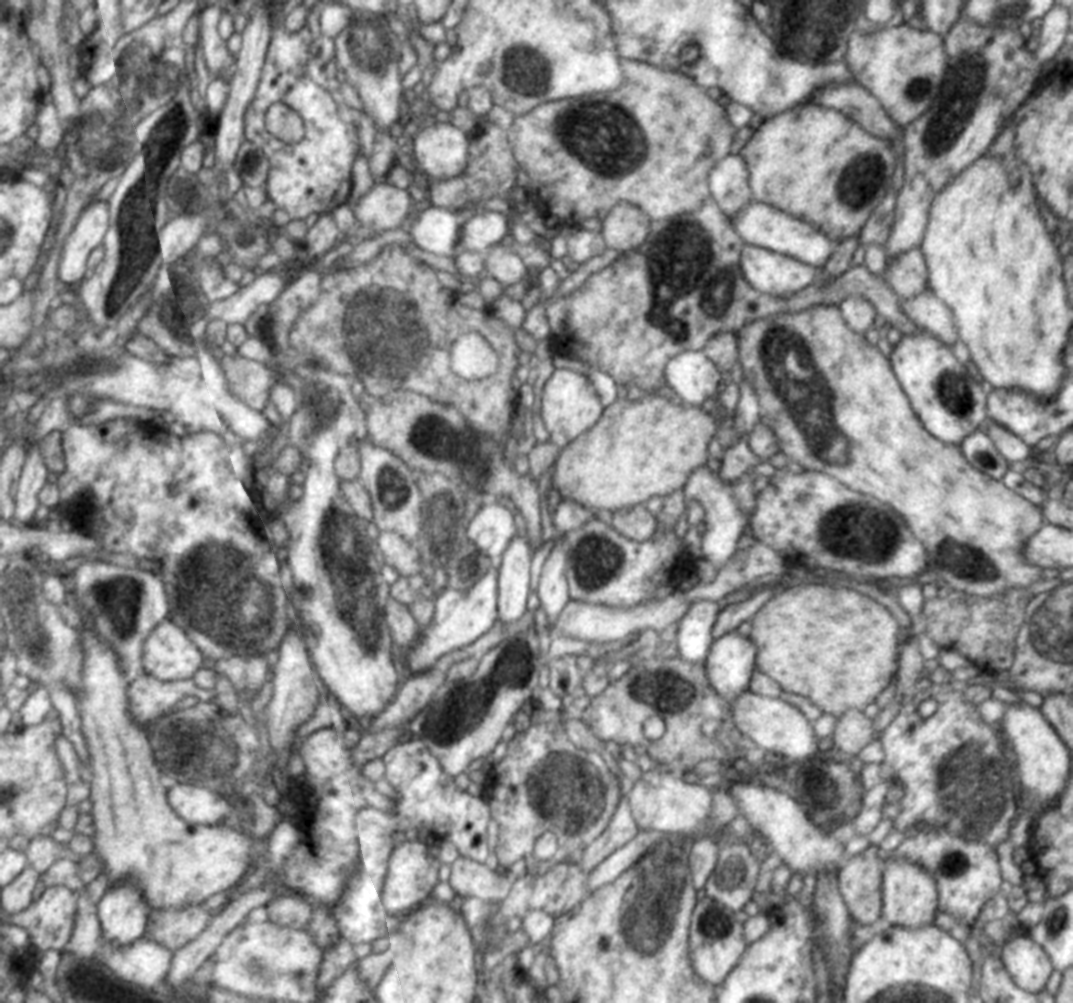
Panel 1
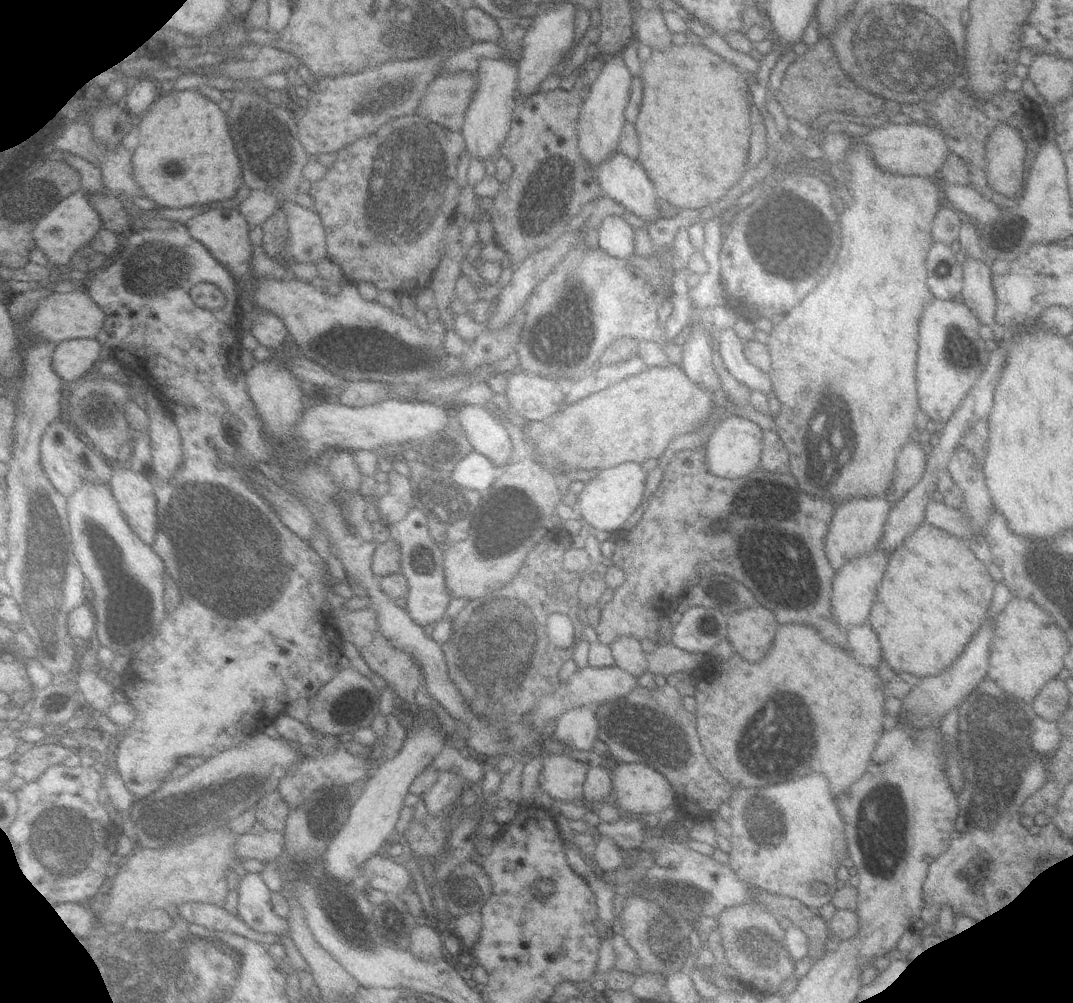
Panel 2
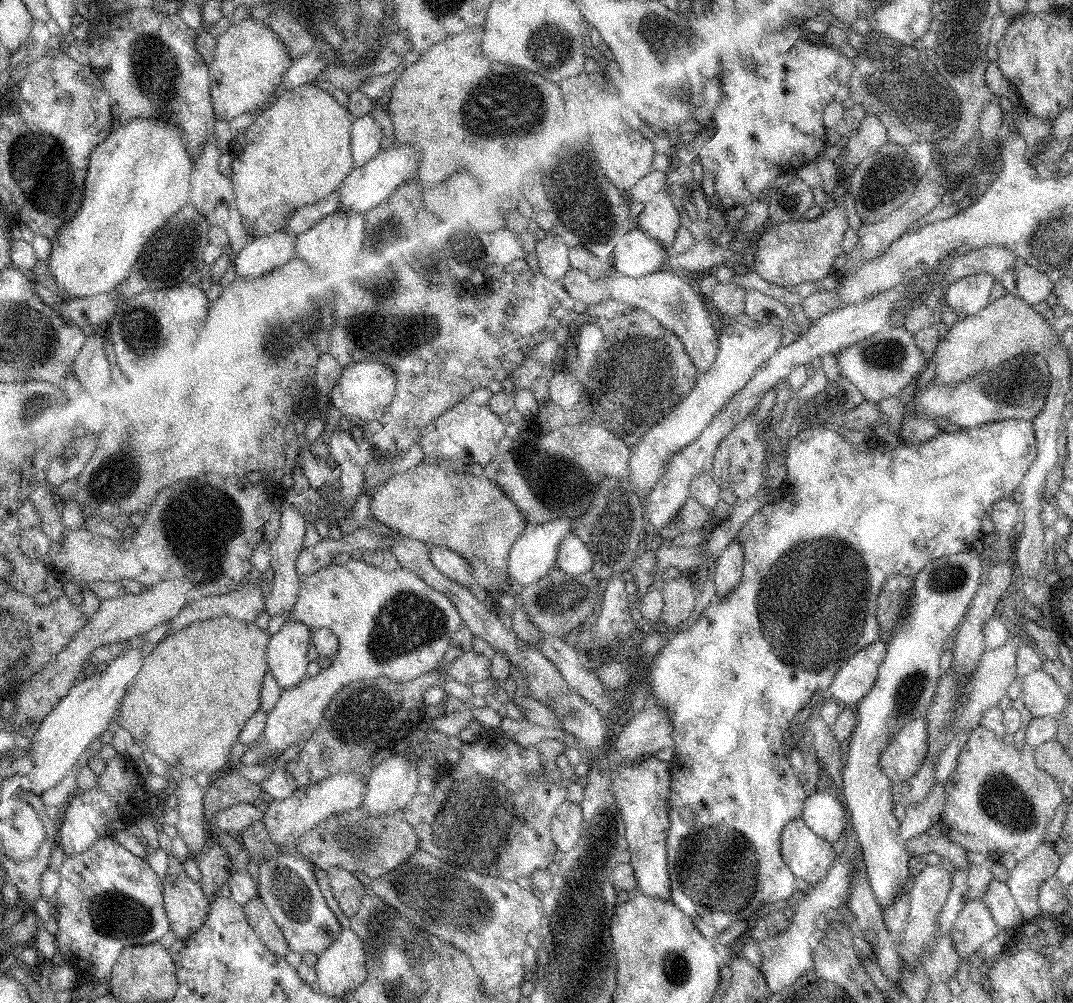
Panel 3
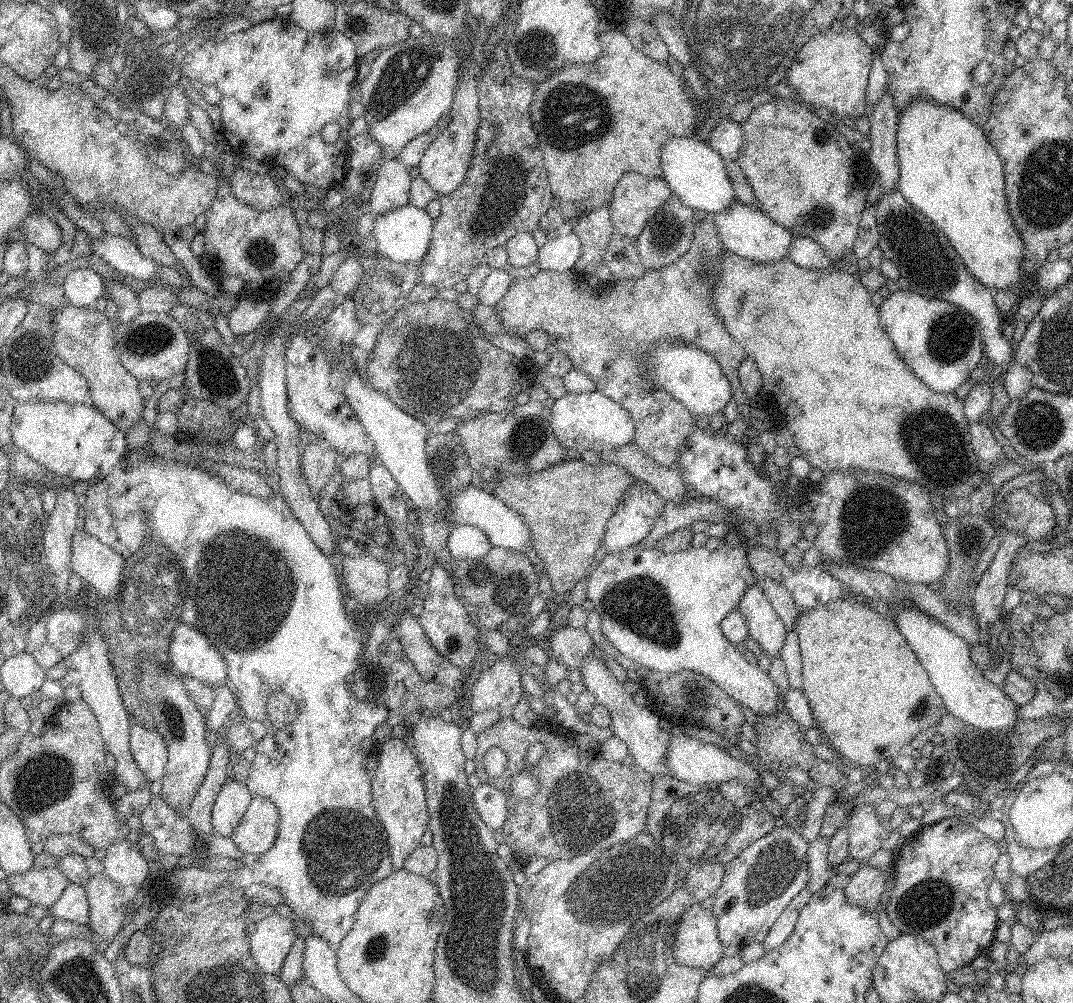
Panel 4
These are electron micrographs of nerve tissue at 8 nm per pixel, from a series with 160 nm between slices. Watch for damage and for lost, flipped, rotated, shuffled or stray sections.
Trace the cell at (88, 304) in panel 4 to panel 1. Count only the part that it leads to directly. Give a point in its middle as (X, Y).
(88, 236)

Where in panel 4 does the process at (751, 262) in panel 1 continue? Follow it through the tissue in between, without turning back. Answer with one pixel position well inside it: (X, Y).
(745, 231)

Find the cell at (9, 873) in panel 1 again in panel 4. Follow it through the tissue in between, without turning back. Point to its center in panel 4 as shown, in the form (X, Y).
(6, 833)

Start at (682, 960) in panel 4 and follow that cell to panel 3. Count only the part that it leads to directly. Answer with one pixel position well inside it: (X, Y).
(342, 967)

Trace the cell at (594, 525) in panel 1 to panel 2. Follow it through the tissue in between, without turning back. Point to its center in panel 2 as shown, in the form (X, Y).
(572, 316)

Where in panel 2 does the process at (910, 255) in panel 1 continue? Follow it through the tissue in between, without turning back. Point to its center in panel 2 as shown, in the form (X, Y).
(969, 520)

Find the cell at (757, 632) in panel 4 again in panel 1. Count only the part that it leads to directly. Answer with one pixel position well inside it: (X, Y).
(729, 665)

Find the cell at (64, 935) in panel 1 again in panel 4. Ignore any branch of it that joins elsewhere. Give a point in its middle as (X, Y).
(74, 907)

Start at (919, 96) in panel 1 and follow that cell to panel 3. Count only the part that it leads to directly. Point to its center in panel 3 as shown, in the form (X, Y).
(249, 62)

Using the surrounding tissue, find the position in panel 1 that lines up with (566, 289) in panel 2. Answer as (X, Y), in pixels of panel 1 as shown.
(632, 611)

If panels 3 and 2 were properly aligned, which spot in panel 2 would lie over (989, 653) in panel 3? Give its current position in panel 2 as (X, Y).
(54, 596)

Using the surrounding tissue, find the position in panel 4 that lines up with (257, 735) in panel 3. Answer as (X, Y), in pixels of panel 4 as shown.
(796, 721)

